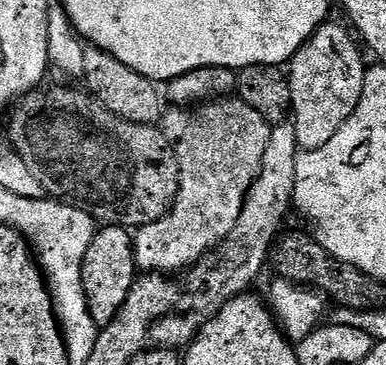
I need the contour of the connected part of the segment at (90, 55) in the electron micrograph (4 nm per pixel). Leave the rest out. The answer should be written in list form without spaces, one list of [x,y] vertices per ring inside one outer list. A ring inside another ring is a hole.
[[[92,47],[86,48],[85,58],[83,59],[83,85],[88,92],[97,98],[107,111],[119,115],[119,119],[127,119],[131,123],[140,125],[160,126],[167,112],[167,101],[163,96],[163,89],[156,81],[150,77],[139,75],[127,63],[119,63],[115,55],[111,55],[102,49]],[[162,97],[162,98],[161,98]]]

